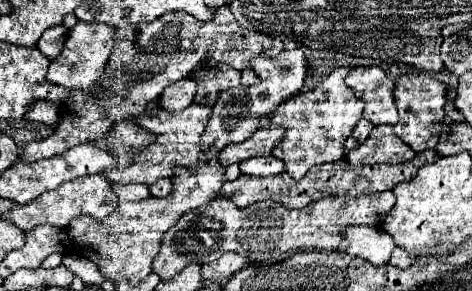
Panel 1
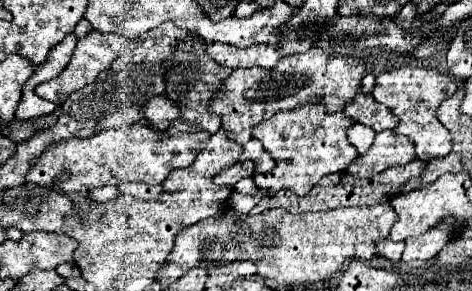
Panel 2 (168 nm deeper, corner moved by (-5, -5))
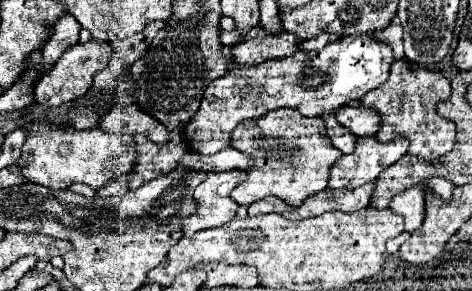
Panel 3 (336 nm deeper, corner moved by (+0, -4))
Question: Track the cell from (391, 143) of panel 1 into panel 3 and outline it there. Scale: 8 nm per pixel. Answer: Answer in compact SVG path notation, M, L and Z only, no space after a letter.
M376 137L358 139L356 151L350 155L342 155L340 161L332 165L328 187L360 187L372 179L376 179L386 167L402 159L408 151L408 139L394 139L388 143L378 141Z

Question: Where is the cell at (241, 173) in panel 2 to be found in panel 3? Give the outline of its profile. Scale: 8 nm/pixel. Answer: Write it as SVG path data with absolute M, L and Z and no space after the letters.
M230 169L222 173L208 173L208 179L194 189L198 209L182 223L182 233L188 237L200 229L220 227L236 217L238 203L230 199L230 191L246 179L242 169Z

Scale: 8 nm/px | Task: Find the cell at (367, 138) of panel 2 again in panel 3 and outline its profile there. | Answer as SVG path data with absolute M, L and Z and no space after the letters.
M332 113L322 115L322 119L326 123L326 131L328 131L328 137L332 139L332 145L336 145L342 153L352 153L356 149L358 137L354 133L350 133L346 127L342 127Z

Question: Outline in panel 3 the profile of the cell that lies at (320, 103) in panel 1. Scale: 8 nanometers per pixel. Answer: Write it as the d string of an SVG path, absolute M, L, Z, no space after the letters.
M274 109L258 119L240 123L232 133L230 147L254 157L248 179L232 189L232 199L242 205L250 205L268 195L300 205L308 195L326 189L332 163L344 155L328 141L322 117L304 117L292 109Z

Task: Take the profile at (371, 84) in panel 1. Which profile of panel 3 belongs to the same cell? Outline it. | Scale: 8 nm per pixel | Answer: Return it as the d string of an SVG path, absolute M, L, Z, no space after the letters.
M342 107L336 111L336 119L340 125L348 127L356 137L372 137L380 129L380 115L378 111L366 107Z

